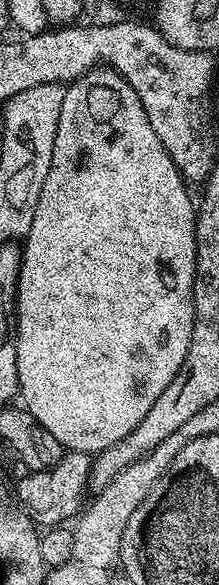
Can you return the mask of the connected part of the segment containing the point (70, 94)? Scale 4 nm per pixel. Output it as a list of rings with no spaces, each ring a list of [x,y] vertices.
[[[104,65],[95,67],[86,75],[80,75],[65,87],[63,109],[59,109],[59,129],[55,133],[55,149],[51,157],[51,169],[43,181],[39,201],[35,205],[35,217],[31,229],[23,240],[21,272],[17,293],[18,337],[18,385],[19,399],[25,408],[59,441],[66,451],[96,453],[123,441],[141,421],[147,417],[147,409],[155,405],[159,393],[171,385],[175,373],[187,357],[187,345],[191,345],[193,324],[193,286],[195,285],[195,261],[197,260],[197,216],[195,203],[189,200],[190,188],[167,153],[163,141],[151,129],[147,113],[131,85],[119,74]]]

